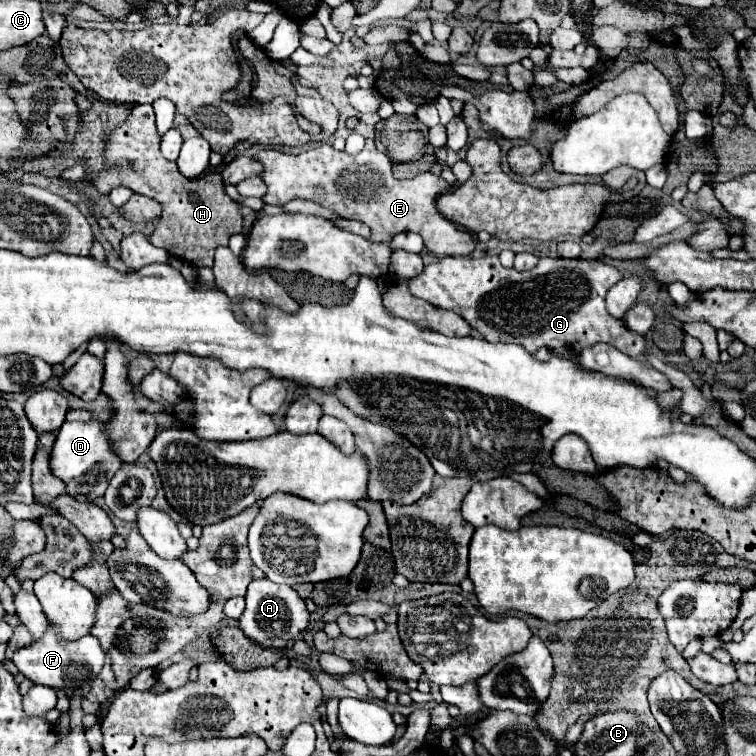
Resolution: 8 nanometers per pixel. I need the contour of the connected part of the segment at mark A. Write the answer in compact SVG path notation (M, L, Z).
M269 578L253 580L247 588L245 600L247 608L243 612L243 618L239 618L239 624L247 638L257 640L267 648L289 646L309 624L309 610L305 608L305 602L289 584L275 584Z

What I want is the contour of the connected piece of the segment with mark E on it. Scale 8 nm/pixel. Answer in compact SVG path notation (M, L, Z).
M373 140L365 142L365 148L357 156L333 150L333 146L321 144L301 154L285 154L281 150L263 150L257 154L263 162L265 172L261 174L267 184L265 204L285 204L291 198L315 200L313 188L323 186L327 198L323 206L333 208L343 218L359 220L371 228L373 242L389 242L399 232L421 234L425 248L435 256L467 256L475 248L471 232L457 228L453 222L443 218L435 206L437 198L451 188L441 176L433 172L417 174L411 180L395 180L391 174L391 160L375 148Z

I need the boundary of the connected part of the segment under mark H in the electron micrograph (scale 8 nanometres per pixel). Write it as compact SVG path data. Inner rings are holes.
M137 104L137 106L133 106L131 116L125 122L121 122L119 126L115 126L111 130L111 134L107 136L105 150L103 150L105 166L103 166L103 170L99 170L95 174L89 174L87 176L87 184L97 188L97 192L103 194L103 196L107 196L117 186L125 186L125 188L131 188L133 192L139 192L139 194L149 196L149 198L155 198L163 206L163 214L161 214L161 220L159 220L155 228L155 232L149 238L151 244L161 246L169 254L173 254L173 256L177 256L181 260L187 260L187 262L191 262L195 266L213 266L213 252L215 252L215 248L217 246L227 246L229 238L233 234L241 232L239 204L233 202L225 194L223 180L221 180L221 176L217 172L207 172L207 174L203 174L199 178L183 176L175 162L169 162L169 160L165 160L161 156L159 142L161 142L161 136L159 136L157 126L155 126L153 106L151 104Z

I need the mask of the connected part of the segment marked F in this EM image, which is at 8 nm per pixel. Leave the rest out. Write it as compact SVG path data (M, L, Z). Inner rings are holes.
M49 624L43 638L31 642L29 646L23 646L23 648L15 650L13 662L19 668L19 672L25 678L29 678L31 682L45 684L45 686L51 686L55 690L63 690L63 694L67 698L83 698L83 696L87 696L91 680L101 670L105 654L99 646L99 640L93 634L85 634L77 640L63 640L57 634L55 628L57 628L55 624ZM81 688L83 688L83 692L77 692Z

